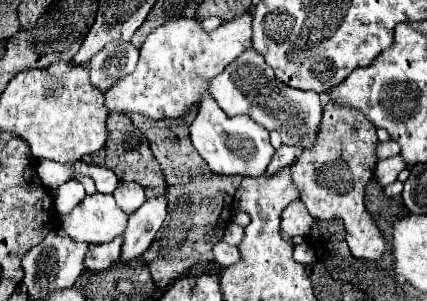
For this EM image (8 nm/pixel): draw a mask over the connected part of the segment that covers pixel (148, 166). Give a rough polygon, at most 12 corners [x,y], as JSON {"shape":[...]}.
{"shape":[[110,113],[104,149],[90,165],[166,193],[160,163],[130,117]]}

